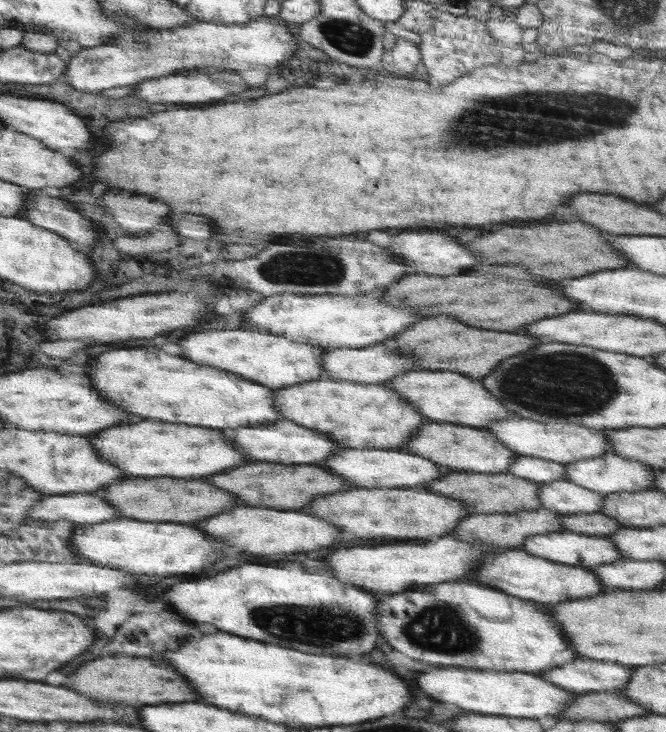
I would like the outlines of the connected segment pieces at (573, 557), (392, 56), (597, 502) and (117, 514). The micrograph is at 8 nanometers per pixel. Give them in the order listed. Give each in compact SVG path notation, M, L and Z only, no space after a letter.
M568 530L552 532L552 534L530 535L522 542L521 548L529 555L587 568L612 564L625 559L621 550L618 549L618 545L613 540L606 538L606 536L580 534Z
M398 37L390 50L384 49L382 62L376 64L373 68L380 70L380 72L384 70L384 72L390 72L390 74L402 74L402 76L410 74L412 77L420 60L420 47L405 38Z
M564 478L541 483L541 507L560 514L601 513L605 495L586 489Z
M96 493L46 495L34 506L32 520L74 521L78 525L100 524L122 519L123 512L105 496Z

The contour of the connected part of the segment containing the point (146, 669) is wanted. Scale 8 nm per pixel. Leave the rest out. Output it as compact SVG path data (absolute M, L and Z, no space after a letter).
M114 656L114 658L102 658L94 660L86 666L82 666L76 674L72 674L66 680L67 687L78 692L84 692L91 697L100 698L102 702L124 702L134 706L146 706L146 704L164 704L164 702L196 702L200 700L200 692L196 686L186 678L174 665L164 660L152 660L152 658L138 658L138 656Z

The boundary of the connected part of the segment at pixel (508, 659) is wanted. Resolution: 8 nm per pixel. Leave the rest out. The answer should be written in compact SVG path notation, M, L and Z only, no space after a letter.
M446 582L426 586L424 590L381 595L376 625L380 627L382 640L414 660L436 666L520 670L539 674L540 670L552 670L576 658L570 642L564 642L565 635L560 632L558 622L536 602L492 590L498 594L494 598L502 600L502 608L500 616L490 616L490 606L476 608L474 600L466 600L466 586L484 588L468 582Z

